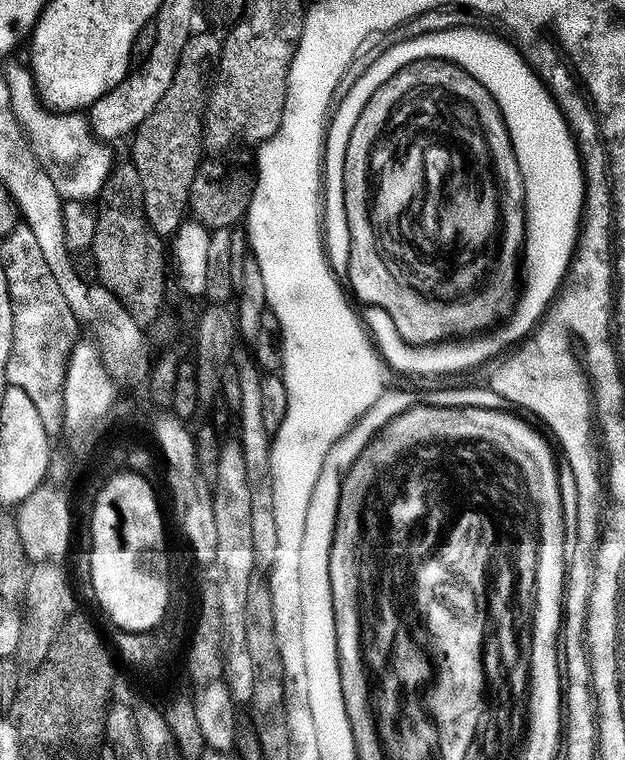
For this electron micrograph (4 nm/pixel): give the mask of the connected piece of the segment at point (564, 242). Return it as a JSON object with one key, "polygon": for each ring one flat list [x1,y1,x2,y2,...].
{"polygon":[[455,32,453,35,436,36,432,40,420,40,420,44,408,44,408,60,418,58,450,58,458,62,461,70,475,72,485,83,485,90,500,97,504,109,512,119,512,129,516,132,515,159,525,160,530,182,534,182,534,210,532,211,532,248,528,248,528,269,532,271,532,296,553,296,560,277,568,275,568,248,572,248,572,236,576,236,576,216,580,216,580,160,581,149,577,137,570,127,556,97,535,68,526,66,518,59,516,52,506,50,504,44,488,40,488,36,476,36,476,32]]}

